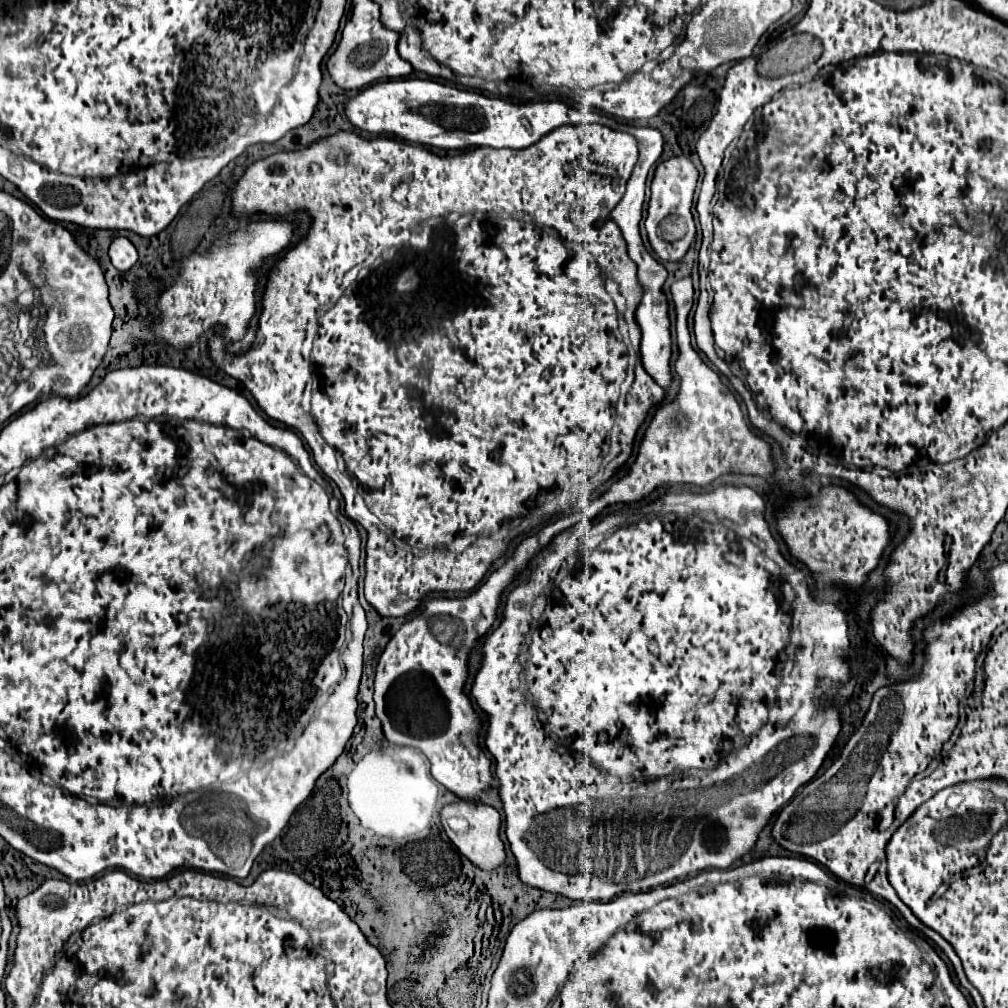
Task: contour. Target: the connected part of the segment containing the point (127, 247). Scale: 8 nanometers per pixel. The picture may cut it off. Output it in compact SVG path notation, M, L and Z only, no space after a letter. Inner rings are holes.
M119 236L109 246L109 258L111 258L111 264L117 270L125 272L125 270L129 270L137 262L137 250L135 250L135 246L127 238Z

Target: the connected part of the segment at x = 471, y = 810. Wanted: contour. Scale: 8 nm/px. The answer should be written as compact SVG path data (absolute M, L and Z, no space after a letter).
M459 800L455 804L447 804L441 810L441 822L443 822L443 828L445 828L447 836L451 838L451 842L477 868L481 868L485 872L493 872L499 866L503 866L503 862L505 862L505 844L503 844L501 836L499 836L501 816L499 816L499 812L495 808L491 808L491 806L483 804L483 802Z

